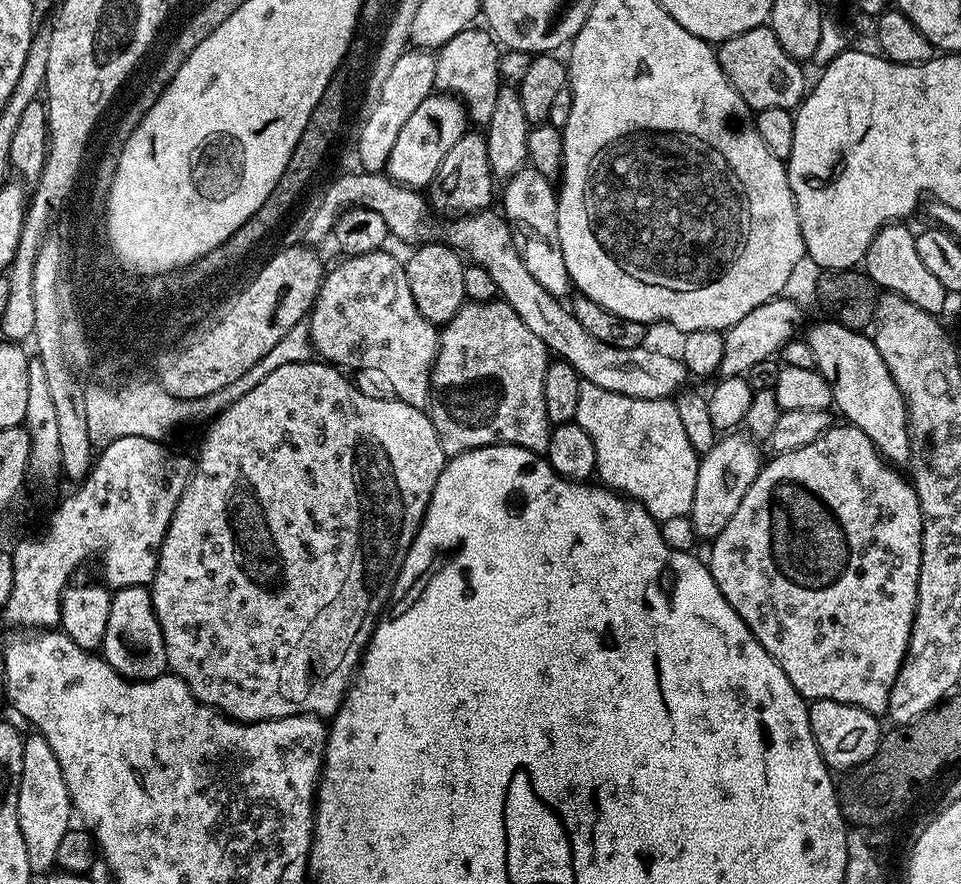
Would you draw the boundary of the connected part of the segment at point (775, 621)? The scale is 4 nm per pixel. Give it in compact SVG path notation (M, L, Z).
M847 422L837 423L828 428L822 438L814 438L810 446L802 446L802 450L790 450L790 454L773 455L772 461L761 467L758 478L750 482L750 490L746 490L746 498L742 498L742 506L734 510L734 518L726 522L726 526L711 541L712 560L710 567L714 582L718 582L718 590L734 606L734 610L746 622L746 626L762 642L762 646L782 666L782 674L790 678L790 686L798 690L805 701L833 700L846 702L850 706L858 706L869 712L871 716L880 718L887 713L890 702L890 690L898 678L898 670L908 653L910 634L916 617L918 602L918 574L922 566L922 510L918 502L918 494L912 487L907 475L899 476L897 469L881 456L880 451L858 430Z

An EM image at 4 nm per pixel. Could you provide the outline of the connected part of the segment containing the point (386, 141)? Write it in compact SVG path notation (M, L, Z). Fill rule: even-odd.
M407 50L395 63L387 81L383 83L382 99L369 116L364 116L364 125L360 128L360 137L356 140L356 152L360 155L359 167L365 172L383 173L388 166L390 152L402 126L406 126L410 114L418 110L419 104L430 95L436 87L436 58L428 50Z

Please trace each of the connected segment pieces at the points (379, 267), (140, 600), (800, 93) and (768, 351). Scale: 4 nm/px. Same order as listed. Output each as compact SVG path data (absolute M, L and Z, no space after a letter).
M388 250L341 261L321 281L316 303L306 320L315 355L344 370L369 368L388 379L402 402L427 409L432 398L432 363L440 338L437 325L428 323L414 302L414 294L410 294L405 261L391 256Z
M129 586L112 592L102 655L119 676L125 676L128 680L153 680L169 671L162 626L156 617L152 594L147 587Z
M767 26L746 30L734 38L723 41L719 45L718 55L726 78L753 110L770 106L792 110L806 95L804 72L800 69L803 67L790 59L786 50L782 50L782 46L778 46L778 38L774 38L772 29Z
M777 298L768 300L762 306L754 306L746 318L738 318L734 326L730 326L723 333L724 345L722 346L722 362L719 375L744 376L754 366L763 360L773 359L786 346L786 342L797 339L796 332L805 323L804 312L792 300Z

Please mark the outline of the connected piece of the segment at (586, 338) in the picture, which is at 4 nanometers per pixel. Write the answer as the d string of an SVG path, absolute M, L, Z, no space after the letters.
M492 211L474 212L449 219L452 220L449 224L441 226L439 239L469 257L472 255L471 259L475 263L490 270L490 278L494 278L497 293L516 311L518 318L530 326L530 331L542 338L553 357L565 360L583 383L602 386L602 390L630 398L666 400L675 397L687 385L684 383L690 380L690 373L679 355L671 356L668 352L659 352L649 346L619 348L598 342L598 338L594 338L594 334L590 334L582 322L578 322L571 307L566 306L563 299L551 296L534 278L534 274L526 270L526 262L522 262L518 254L507 220L499 211Z

